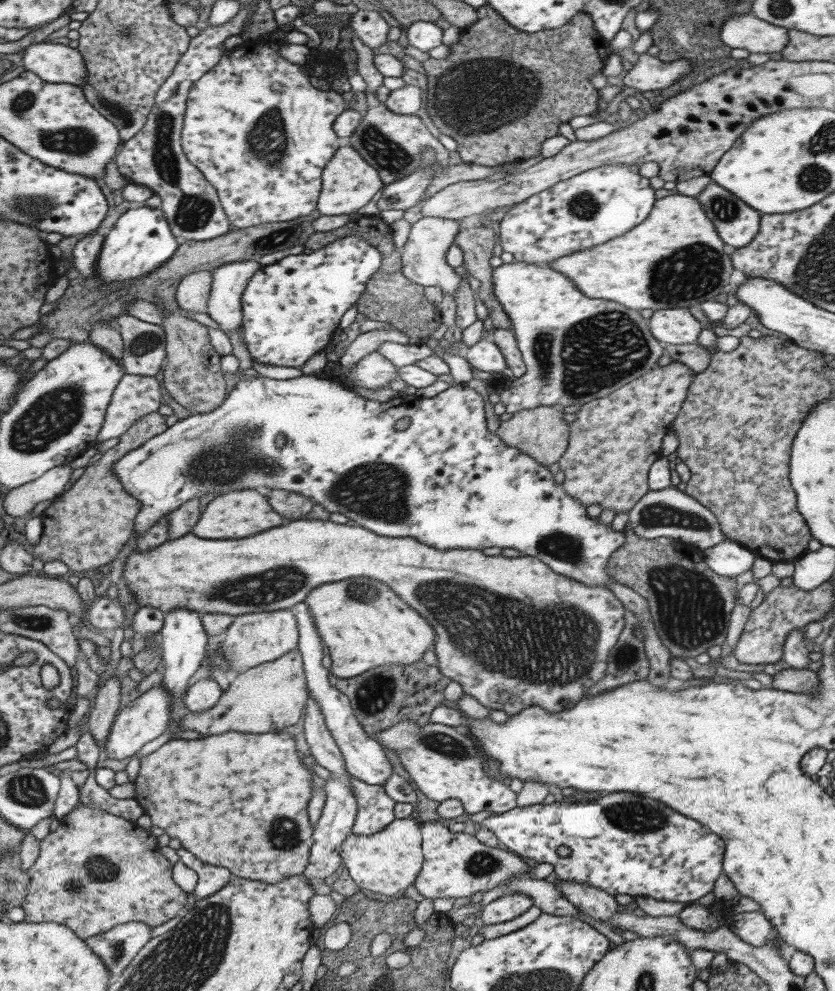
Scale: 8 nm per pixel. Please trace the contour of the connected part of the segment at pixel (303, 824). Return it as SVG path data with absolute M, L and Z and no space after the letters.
M229 731L221 734L200 736L198 739L171 739L162 744L155 752L142 756L139 761L134 784L134 799L150 818L153 826L163 829L170 838L177 838L180 846L195 855L201 862L211 866L226 868L231 876L275 884L282 878L301 875L308 863L310 848L313 844L312 826L308 821L307 803L311 796L311 770L305 769L297 752L294 738L288 732L268 731L261 734Z

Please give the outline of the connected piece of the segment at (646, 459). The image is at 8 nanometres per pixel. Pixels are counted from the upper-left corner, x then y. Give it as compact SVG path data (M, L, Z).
M671 361L665 366L656 366L603 398L579 405L579 409L574 413L575 420L568 424L567 450L557 461L558 470L563 472L561 487L565 494L584 506L599 504L602 510L611 508L614 514L628 512L639 498L648 492L649 467L661 456L662 439L679 413L694 374L688 366Z

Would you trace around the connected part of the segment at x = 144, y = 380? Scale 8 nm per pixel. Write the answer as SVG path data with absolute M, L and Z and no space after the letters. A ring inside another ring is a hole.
M124 374L113 389L95 443L122 436L137 420L159 408L159 383L155 377Z

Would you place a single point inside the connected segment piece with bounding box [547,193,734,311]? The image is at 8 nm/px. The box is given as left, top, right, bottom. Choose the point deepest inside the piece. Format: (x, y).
(626, 270)

